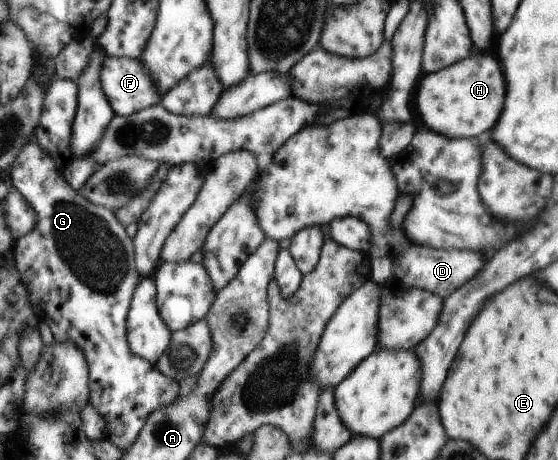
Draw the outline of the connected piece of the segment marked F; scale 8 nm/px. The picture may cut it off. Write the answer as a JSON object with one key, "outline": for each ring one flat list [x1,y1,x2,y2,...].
{"outline":[[111,57,107,65,102,65,101,82,119,116,128,116,159,104,163,97,157,82,141,61,128,57]]}

